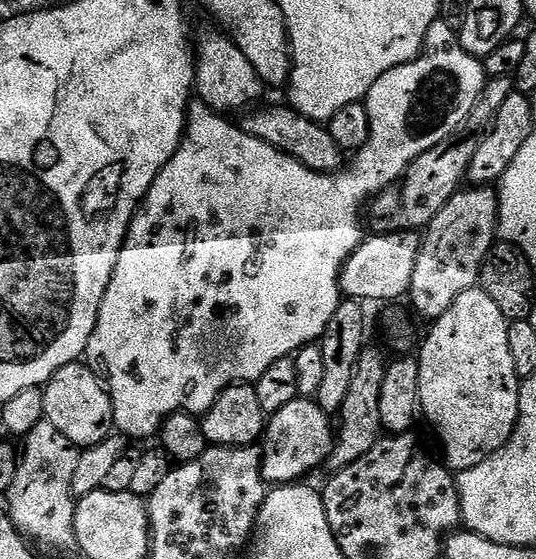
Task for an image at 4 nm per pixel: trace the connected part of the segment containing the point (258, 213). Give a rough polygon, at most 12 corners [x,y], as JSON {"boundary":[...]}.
{"boundary":[[455,26],[317,173],[194,99],[85,364],[121,436],[313,345],[488,80]]}

